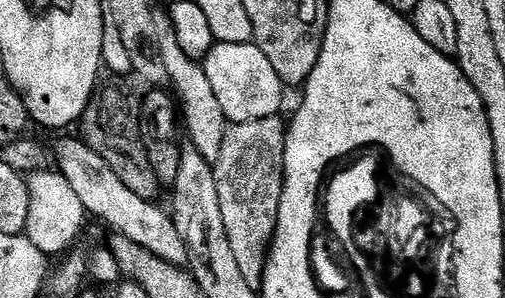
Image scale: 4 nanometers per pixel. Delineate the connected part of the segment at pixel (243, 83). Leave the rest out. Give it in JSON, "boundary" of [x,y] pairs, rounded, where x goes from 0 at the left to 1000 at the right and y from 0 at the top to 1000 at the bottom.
{"boundary":[[[434,141],[410,174],[404,218],[420,299],[428,305],[428,336],[436,336],[436,362],[444,362],[450,413],[539,396],[552,379],[562,292],[554,255],[547,255],[547,228],[539,228],[531,188],[523,188],[511,154],[491,141]]]}

